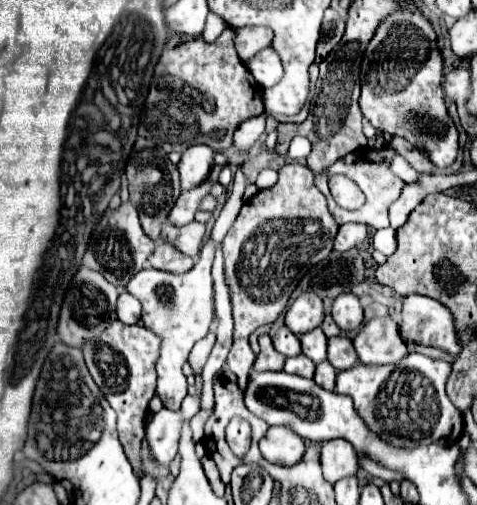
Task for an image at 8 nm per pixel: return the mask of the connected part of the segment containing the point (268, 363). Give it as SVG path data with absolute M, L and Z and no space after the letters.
M269 335L259 337L259 345L261 345L261 353L257 355L253 369L257 369L257 371L281 371L285 357L281 357L281 353L275 351L271 337Z

